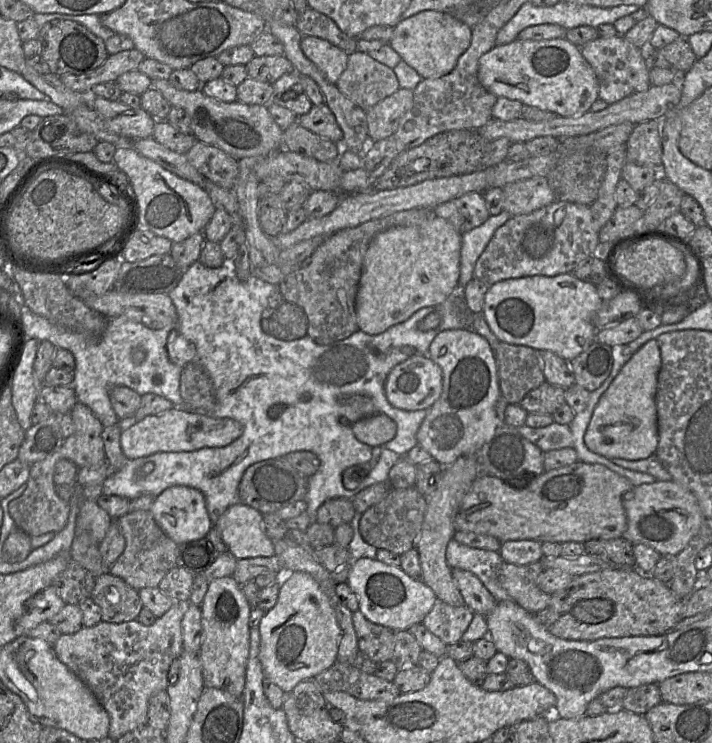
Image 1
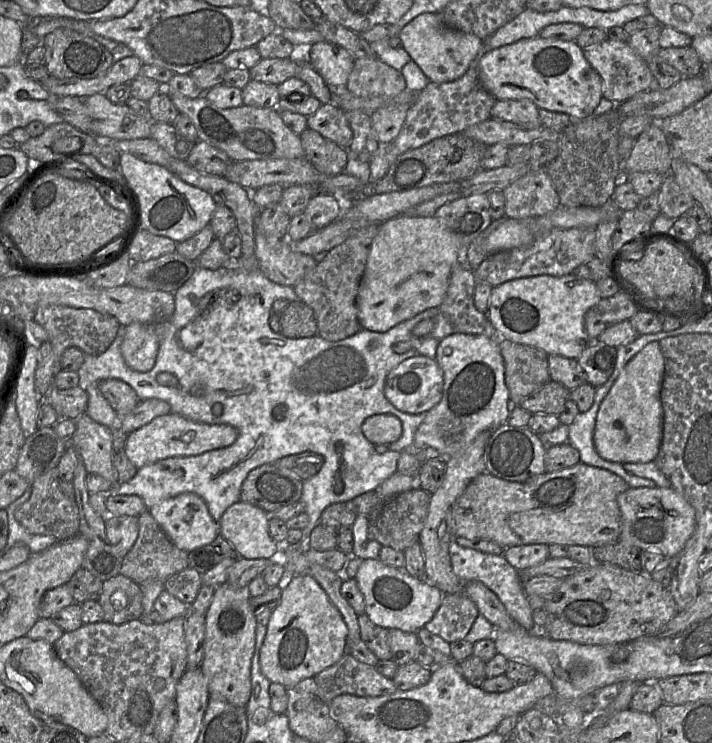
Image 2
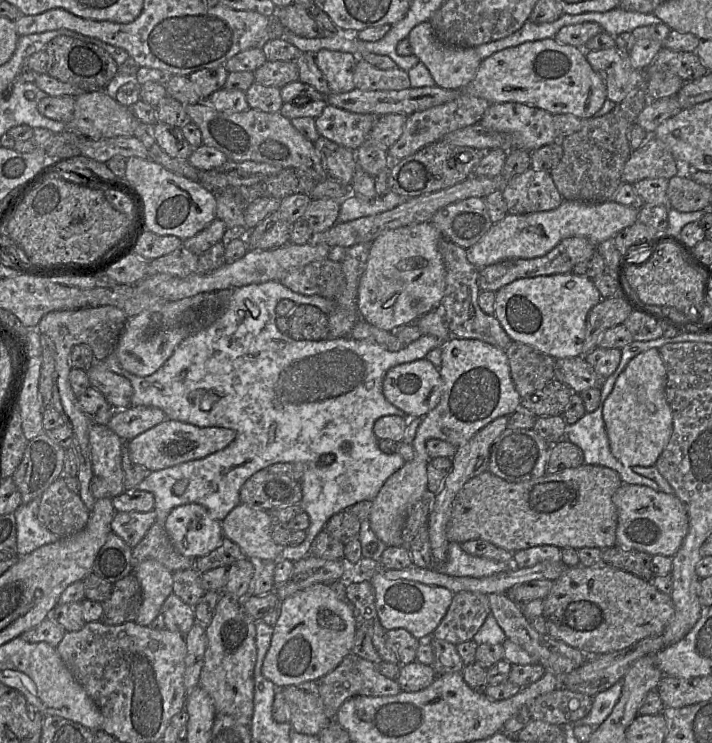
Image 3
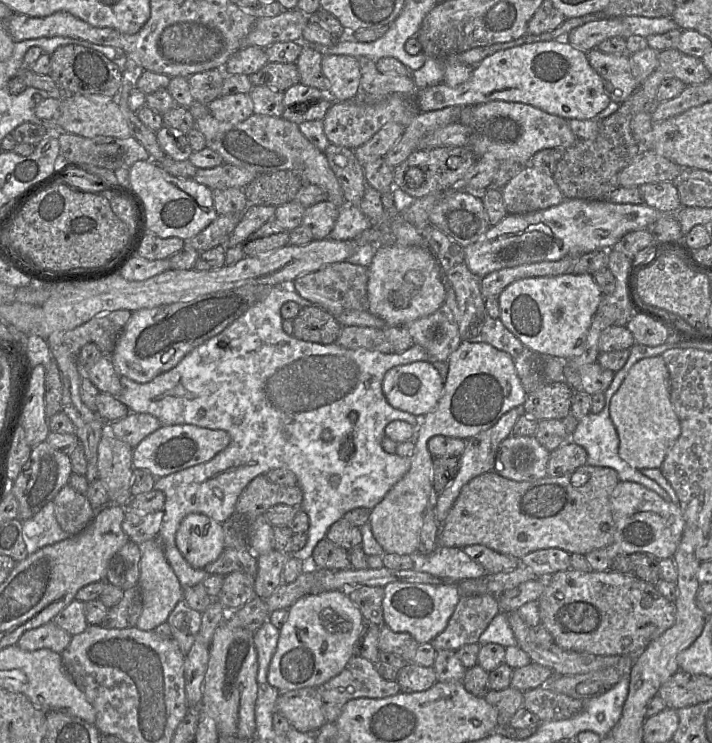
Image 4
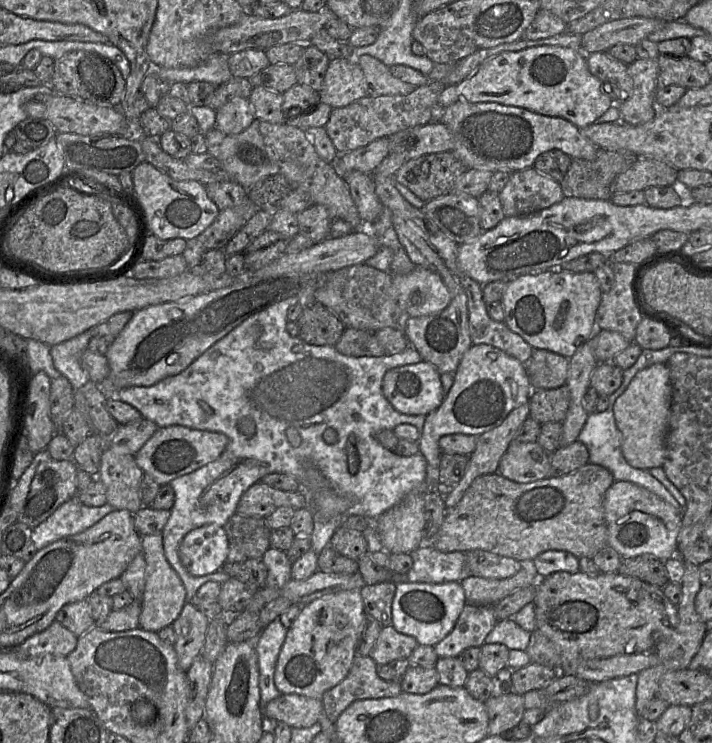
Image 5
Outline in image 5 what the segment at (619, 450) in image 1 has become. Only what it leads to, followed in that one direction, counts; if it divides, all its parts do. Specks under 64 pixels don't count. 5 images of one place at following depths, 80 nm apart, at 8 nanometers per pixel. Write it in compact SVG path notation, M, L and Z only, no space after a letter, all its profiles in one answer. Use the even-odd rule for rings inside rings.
M657 363L637 372L627 389L616 399L613 410L622 434L622 454L635 469L662 467L666 455L666 435L672 404L672 383L666 364Z

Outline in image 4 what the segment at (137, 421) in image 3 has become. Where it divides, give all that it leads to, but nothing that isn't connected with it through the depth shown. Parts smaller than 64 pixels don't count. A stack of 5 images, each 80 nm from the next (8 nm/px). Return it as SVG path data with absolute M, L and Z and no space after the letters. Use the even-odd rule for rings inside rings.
M130 412L122 419L106 423L106 431L135 448L161 426L159 419L151 414Z

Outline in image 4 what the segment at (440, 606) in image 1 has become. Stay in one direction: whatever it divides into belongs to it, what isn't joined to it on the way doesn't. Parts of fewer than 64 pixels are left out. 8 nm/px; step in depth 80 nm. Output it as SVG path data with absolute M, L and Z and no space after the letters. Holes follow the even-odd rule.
M461 596L446 628L430 643L436 650L452 651L467 644L478 643L481 634L499 613L497 596Z

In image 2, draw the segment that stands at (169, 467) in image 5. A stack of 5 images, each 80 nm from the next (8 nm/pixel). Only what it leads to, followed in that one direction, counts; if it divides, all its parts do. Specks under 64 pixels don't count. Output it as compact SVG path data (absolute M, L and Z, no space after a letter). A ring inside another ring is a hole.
M170 412L155 417L148 424L129 433L126 437L125 452L128 459L139 469L170 457L196 456L226 448L237 438L238 430L232 425L200 423Z

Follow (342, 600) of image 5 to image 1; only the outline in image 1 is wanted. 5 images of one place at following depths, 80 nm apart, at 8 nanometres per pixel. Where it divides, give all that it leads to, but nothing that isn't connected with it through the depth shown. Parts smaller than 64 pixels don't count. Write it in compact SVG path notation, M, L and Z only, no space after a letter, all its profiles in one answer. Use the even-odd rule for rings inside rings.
M291 572L279 589L276 605L259 624L259 660L264 676L285 693L299 682L314 679L337 661L341 629L336 613L318 582L306 572Z

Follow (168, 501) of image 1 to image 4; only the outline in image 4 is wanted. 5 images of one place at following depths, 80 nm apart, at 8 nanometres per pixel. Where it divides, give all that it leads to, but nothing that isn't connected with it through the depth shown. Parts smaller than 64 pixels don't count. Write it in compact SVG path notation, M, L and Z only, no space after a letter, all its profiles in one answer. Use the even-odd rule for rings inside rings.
M188 514L177 530L176 545L193 568L204 569L225 549L222 523L204 514Z

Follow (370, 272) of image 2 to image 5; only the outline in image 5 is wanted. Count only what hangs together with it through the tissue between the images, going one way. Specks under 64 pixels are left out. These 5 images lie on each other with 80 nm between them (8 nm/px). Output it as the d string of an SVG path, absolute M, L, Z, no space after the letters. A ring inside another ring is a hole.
M417 266L407 274L394 274L393 285L399 306L412 318L438 313L452 300L442 279L425 267Z

